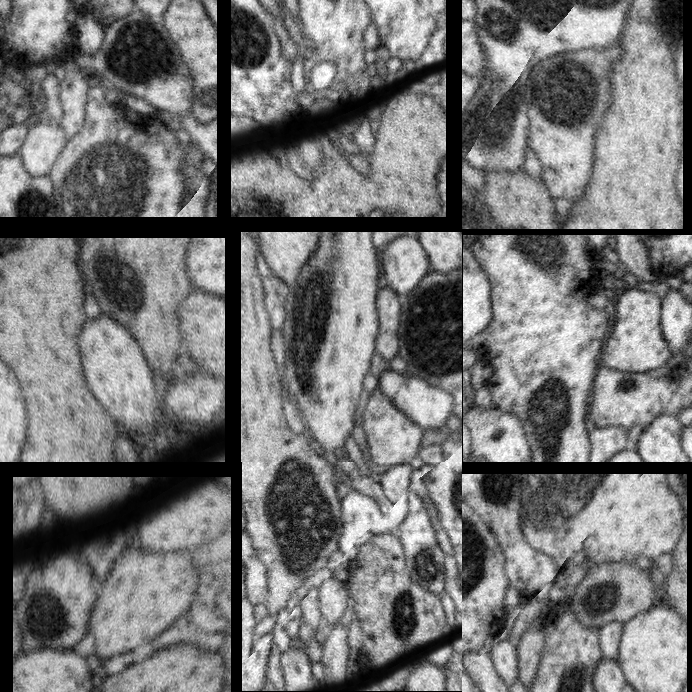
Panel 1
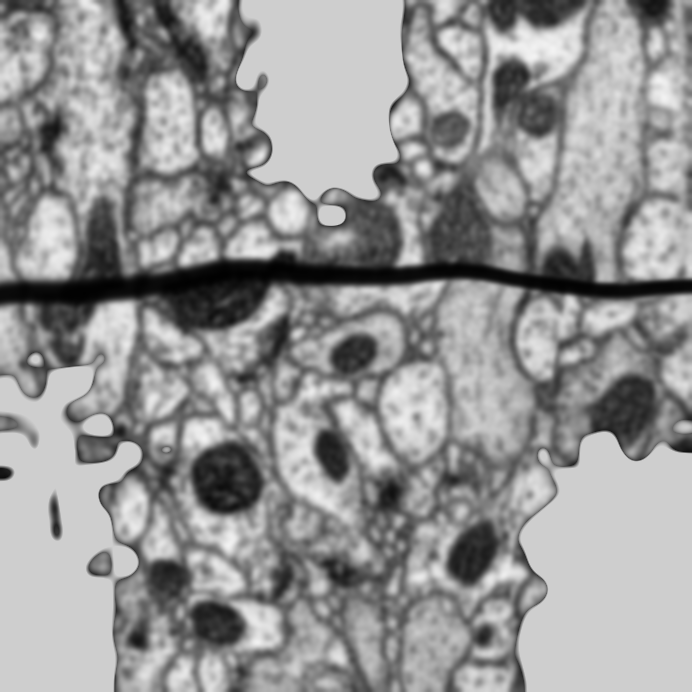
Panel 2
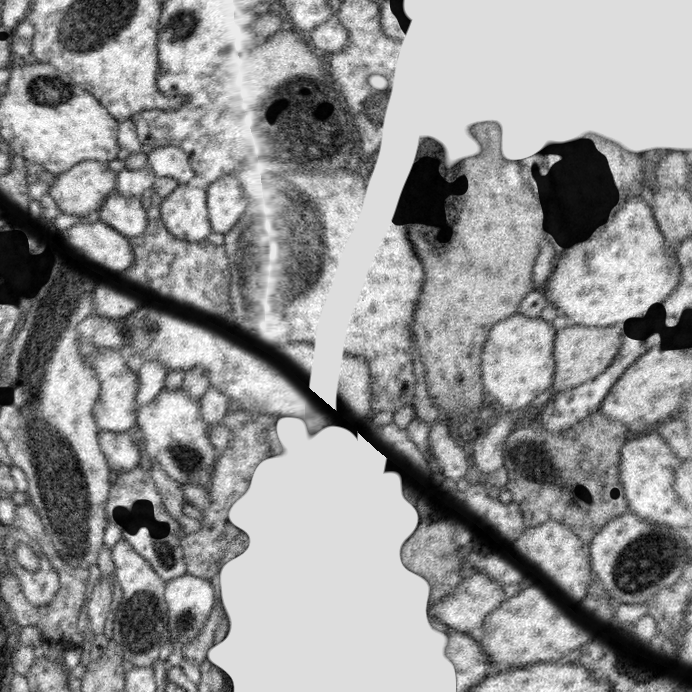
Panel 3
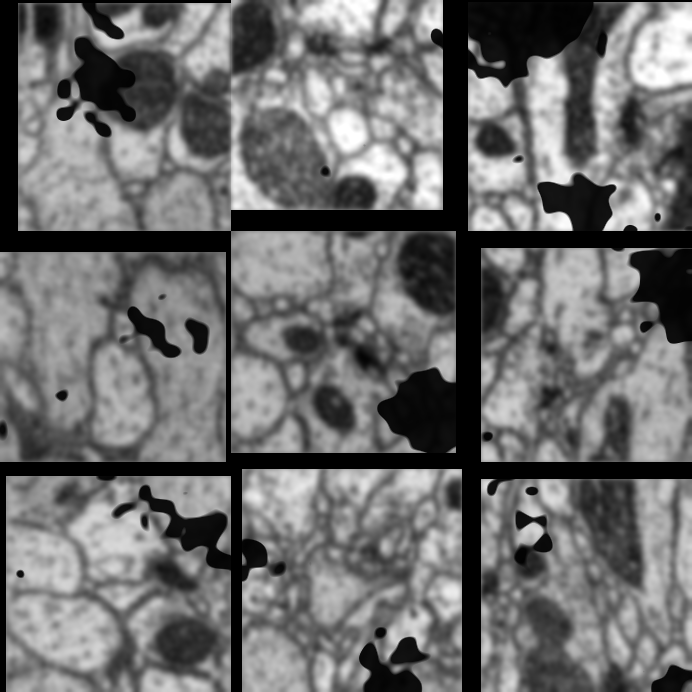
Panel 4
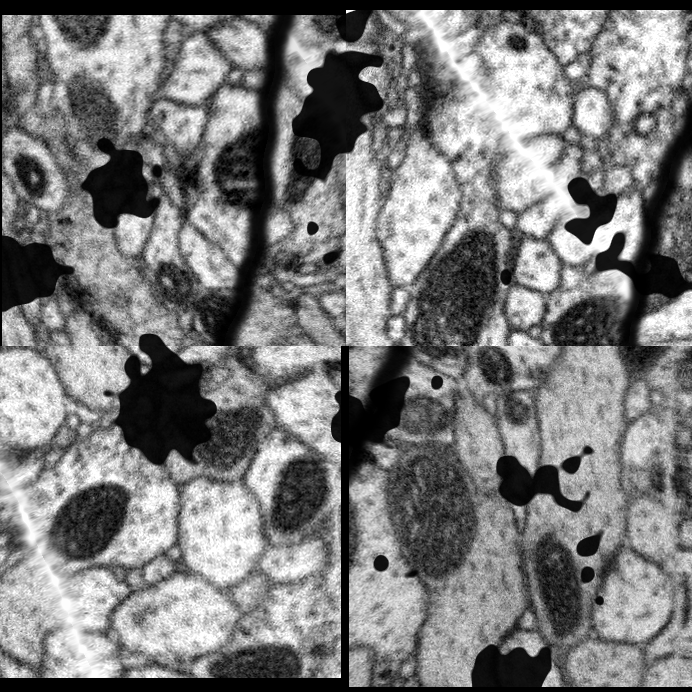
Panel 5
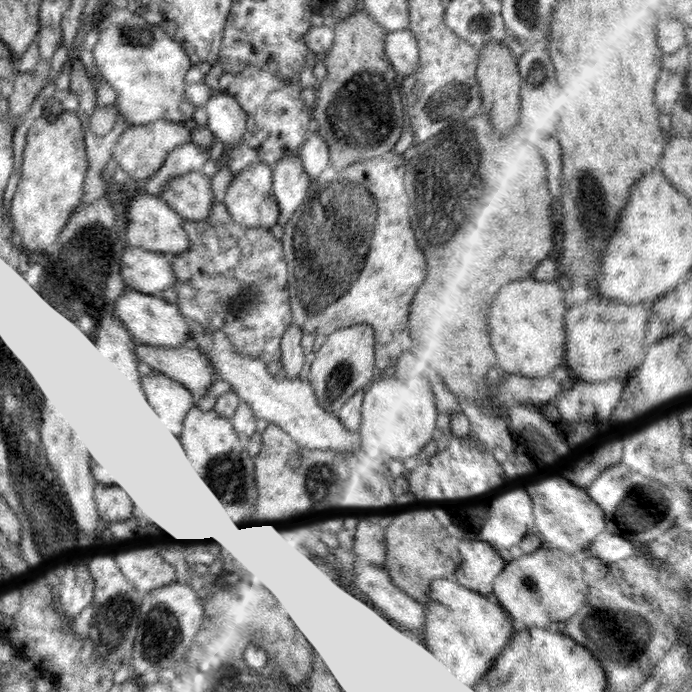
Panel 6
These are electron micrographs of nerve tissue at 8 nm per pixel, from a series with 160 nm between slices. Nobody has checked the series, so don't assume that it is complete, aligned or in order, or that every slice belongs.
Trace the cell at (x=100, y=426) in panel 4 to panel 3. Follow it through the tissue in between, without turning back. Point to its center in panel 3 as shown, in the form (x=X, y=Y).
(x=517, y=363)

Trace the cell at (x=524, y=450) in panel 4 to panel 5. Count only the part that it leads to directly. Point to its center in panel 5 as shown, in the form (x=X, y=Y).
(x=185, y=125)

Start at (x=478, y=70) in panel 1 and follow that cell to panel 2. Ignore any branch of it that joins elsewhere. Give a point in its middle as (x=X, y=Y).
(x=466, y=48)

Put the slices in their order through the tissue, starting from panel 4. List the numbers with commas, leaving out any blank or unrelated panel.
4, 1, 2, 5, 6, 3

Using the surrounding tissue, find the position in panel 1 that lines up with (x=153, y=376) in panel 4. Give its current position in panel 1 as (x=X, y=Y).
(x=89, y=350)

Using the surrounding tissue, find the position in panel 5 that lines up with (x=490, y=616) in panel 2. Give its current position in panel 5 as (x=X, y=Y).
(x=107, y=582)

